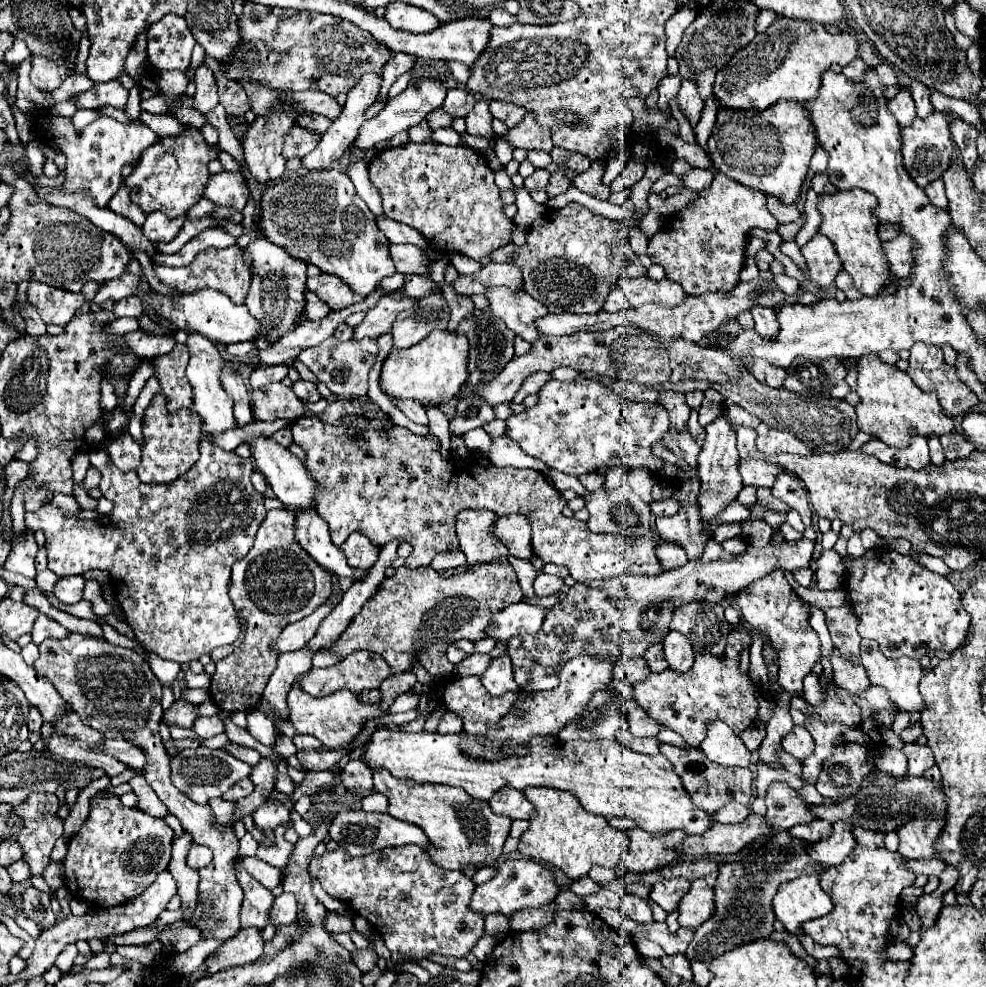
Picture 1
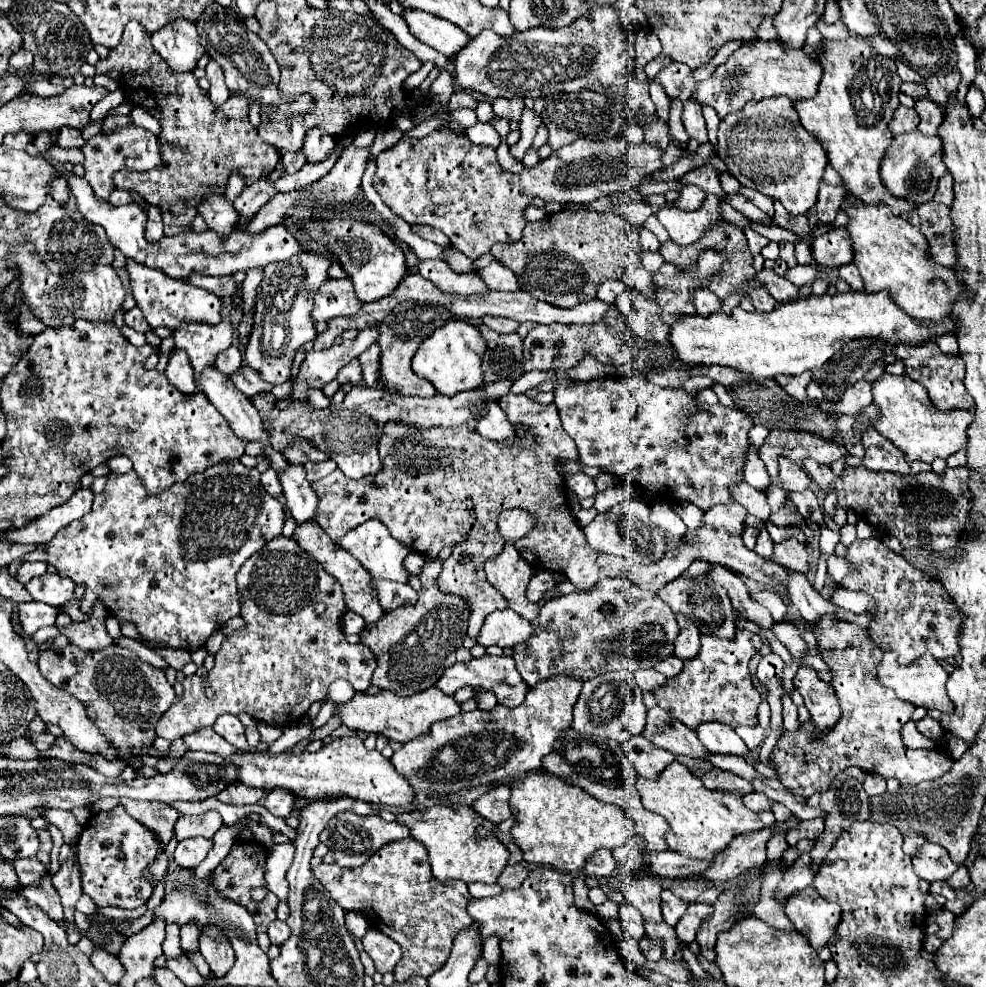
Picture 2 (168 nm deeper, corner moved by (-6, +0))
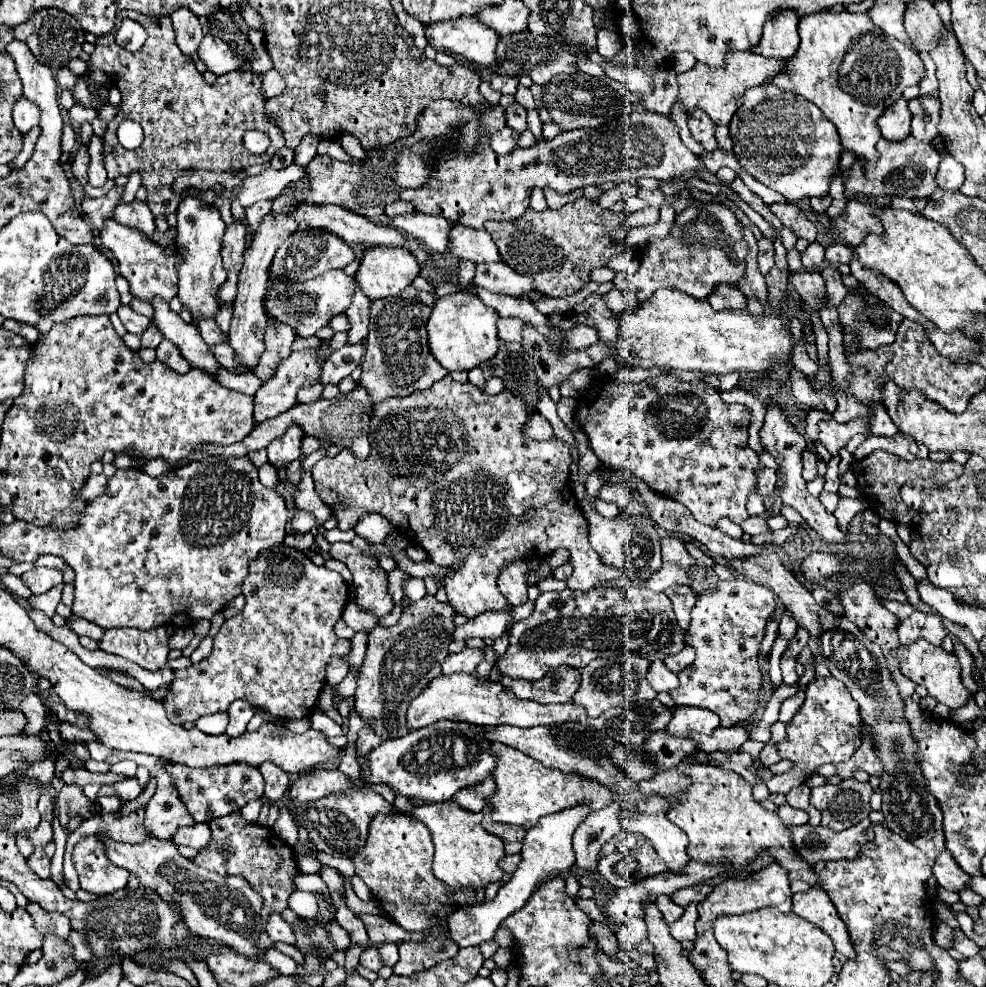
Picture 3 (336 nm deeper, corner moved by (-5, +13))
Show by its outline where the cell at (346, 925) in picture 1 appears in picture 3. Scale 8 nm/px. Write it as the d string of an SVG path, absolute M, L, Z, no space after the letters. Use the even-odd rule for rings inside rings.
M383 942L383 944L379 944L377 952L379 952L381 962L385 966L395 966L395 962L399 960L399 946L395 942Z

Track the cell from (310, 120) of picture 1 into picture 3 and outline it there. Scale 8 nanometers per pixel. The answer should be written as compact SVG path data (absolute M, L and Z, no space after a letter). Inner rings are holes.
M305 136L301 140L301 144L295 148L295 164L309 164L315 154L317 154L317 144L319 144L319 136Z

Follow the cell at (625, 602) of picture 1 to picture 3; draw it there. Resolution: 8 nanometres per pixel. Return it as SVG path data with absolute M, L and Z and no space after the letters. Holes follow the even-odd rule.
M565 588L563 592L543 592L535 600L535 610L529 618L513 624L509 632L509 648L499 660L499 670L503 676L541 680L551 668L569 666L585 668L595 658L621 658L621 656L643 656L647 660L667 658L685 648L685 632L675 620L671 610L671 600L665 594L655 594L643 588L593 588L587 592L575 592Z

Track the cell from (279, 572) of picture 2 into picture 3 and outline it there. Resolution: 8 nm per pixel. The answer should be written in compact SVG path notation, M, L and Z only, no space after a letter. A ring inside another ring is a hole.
M279 544L279 548L269 548L267 552L259 552L259 556L255 560L251 560L251 564L249 564L249 576L243 580L241 590L243 590L243 596L245 596L245 606L243 606L243 610L237 616L233 616L233 618L229 618L229 620L223 622L223 626L219 628L219 632L217 632L217 636L213 640L213 652L205 660L201 660L197 664L191 664L185 670L175 670L175 678L171 682L171 692L169 692L167 700L163 700L163 708L165 708L165 712L167 712L167 716L169 716L169 720L173 724L195 722L203 714L225 712L227 706L233 700L247 700L247 702L251 702L253 708L265 710L273 718L281 718L281 720L299 720L299 718L305 718L315 708L315 700L317 700L317 694L321 692L321 688L325 684L325 674L327 674L327 666L329 666L331 658L333 656L347 656L351 652L351 640L341 640L333 632L333 626L341 618L343 608L345 608L347 600L349 600L349 586L347 586L347 582L343 580L343 576L339 572L329 570L327 566L317 566L305 554L301 554L297 548L287 546L287 544Z

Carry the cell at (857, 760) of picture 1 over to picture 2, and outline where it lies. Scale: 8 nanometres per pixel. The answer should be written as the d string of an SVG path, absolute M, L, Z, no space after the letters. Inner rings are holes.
M840 773L840 775L832 781L832 789L828 789L826 793L816 793L816 795L808 797L806 803L808 803L810 807L818 807L818 809L822 809L822 811L826 813L826 817L824 817L826 829L824 829L824 833L816 839L816 845L814 845L814 849L810 851L810 857L812 857L810 867L812 867L812 871L818 871L820 865L824 863L824 859L826 859L826 853L832 849L832 845L834 845L834 841L840 837L840 833L846 831L846 829L848 829L852 823L856 823L856 821L868 821L872 809L870 809L870 801L868 801L868 795L866 795L866 791L864 791L862 783L858 783L856 779L852 779L852 777L846 775L846 773Z

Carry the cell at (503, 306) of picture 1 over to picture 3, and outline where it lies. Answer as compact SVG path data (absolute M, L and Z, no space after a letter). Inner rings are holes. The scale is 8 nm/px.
M453 224L451 228L451 254L475 264L501 262L499 250L487 230L473 230L459 224Z

